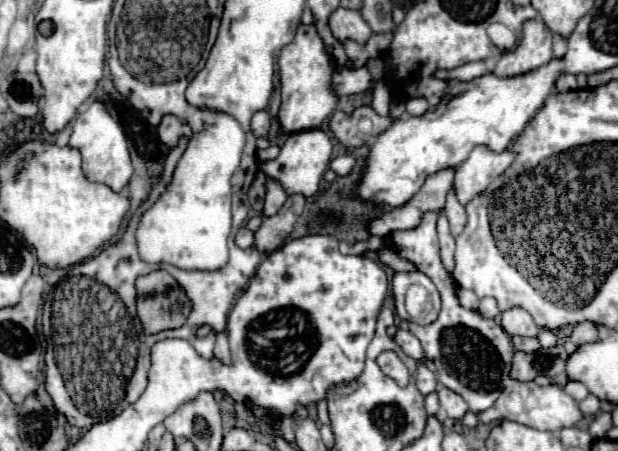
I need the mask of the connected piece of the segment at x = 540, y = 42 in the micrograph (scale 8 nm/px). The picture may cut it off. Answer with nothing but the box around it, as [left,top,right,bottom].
[493,19,553,77]

